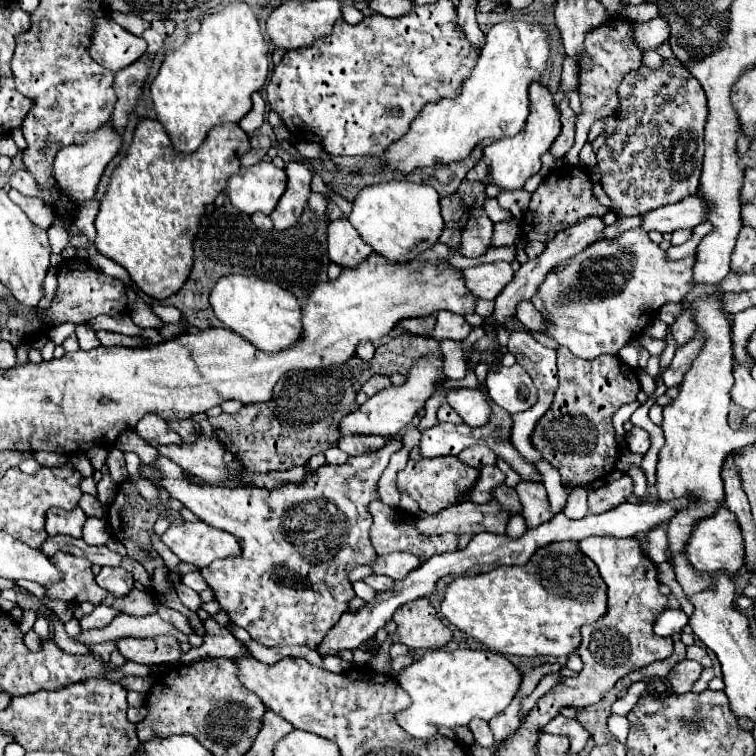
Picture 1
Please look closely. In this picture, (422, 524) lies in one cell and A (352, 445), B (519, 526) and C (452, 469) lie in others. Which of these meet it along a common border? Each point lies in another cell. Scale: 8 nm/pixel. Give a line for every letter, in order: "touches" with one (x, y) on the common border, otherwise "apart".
A: apart
B: touches (506, 524)
C: touches (440, 510)

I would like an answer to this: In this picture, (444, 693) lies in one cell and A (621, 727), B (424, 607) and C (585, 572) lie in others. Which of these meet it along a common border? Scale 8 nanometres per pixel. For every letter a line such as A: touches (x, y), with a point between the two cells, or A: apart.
A: apart
B: touches (435, 649)
C: touches (493, 652)

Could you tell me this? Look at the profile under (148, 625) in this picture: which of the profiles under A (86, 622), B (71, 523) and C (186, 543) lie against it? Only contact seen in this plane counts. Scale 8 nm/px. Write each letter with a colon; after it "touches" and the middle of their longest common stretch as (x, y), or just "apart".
A: touches (102, 626)
B: apart
C: apart

